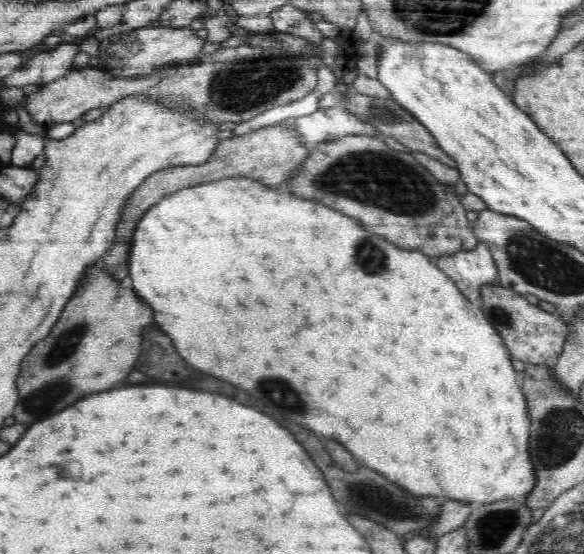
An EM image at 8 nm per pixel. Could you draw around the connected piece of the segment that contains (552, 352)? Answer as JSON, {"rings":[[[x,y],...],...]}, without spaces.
{"rings":[[[486,283],[481,286],[478,296],[481,296],[480,305],[485,318],[496,327],[513,359],[521,360],[525,364],[549,363],[563,352],[567,330],[557,314],[551,314],[538,305],[530,304],[525,295],[500,284]]]}

